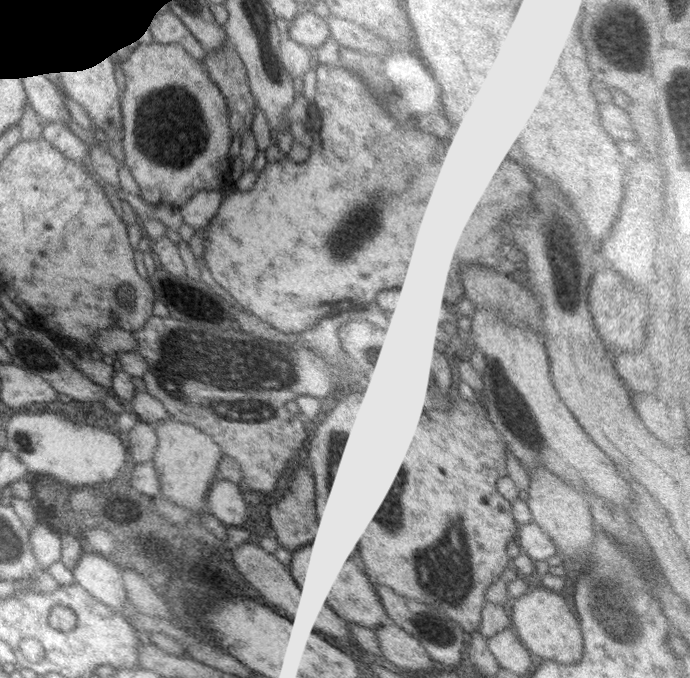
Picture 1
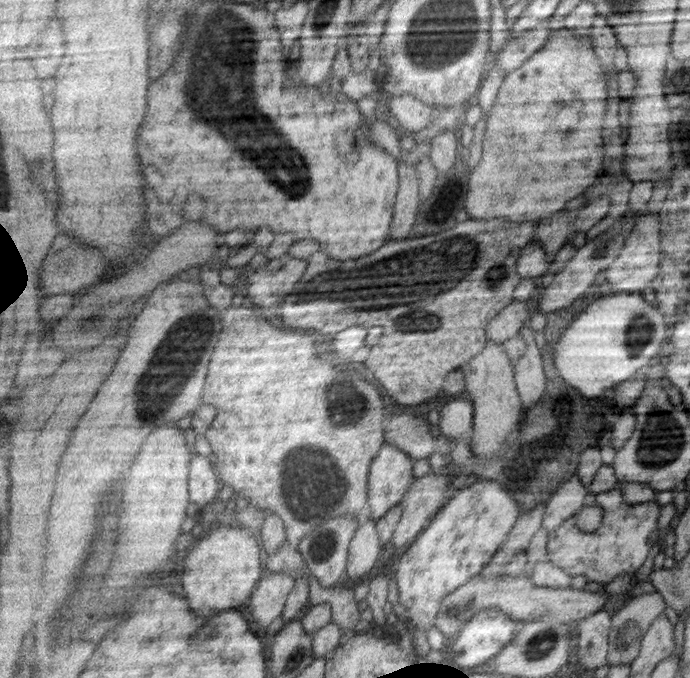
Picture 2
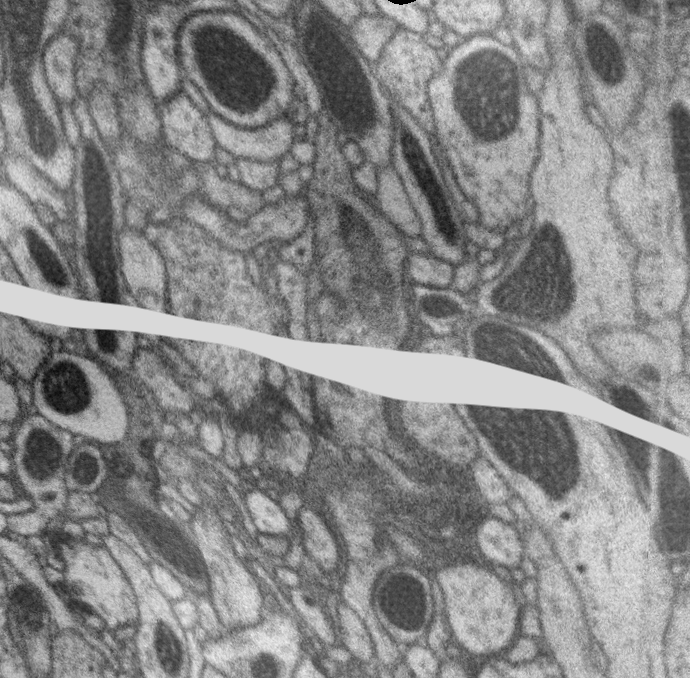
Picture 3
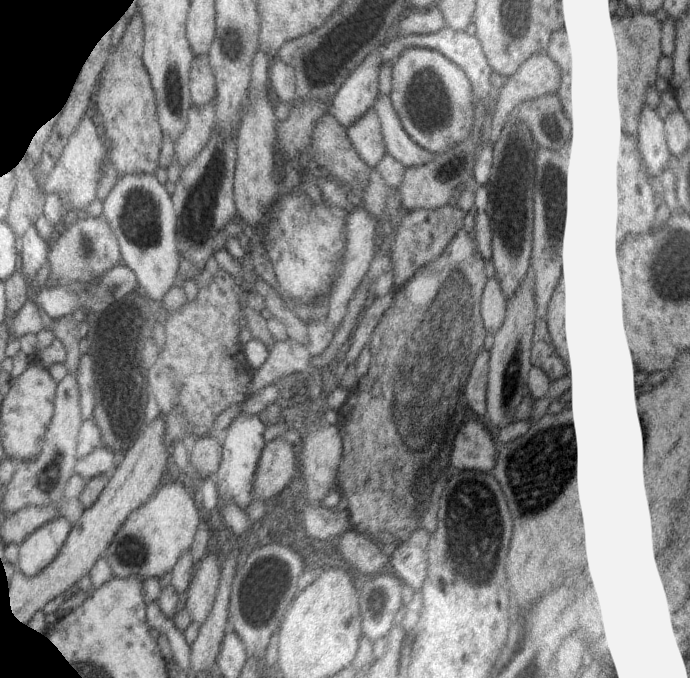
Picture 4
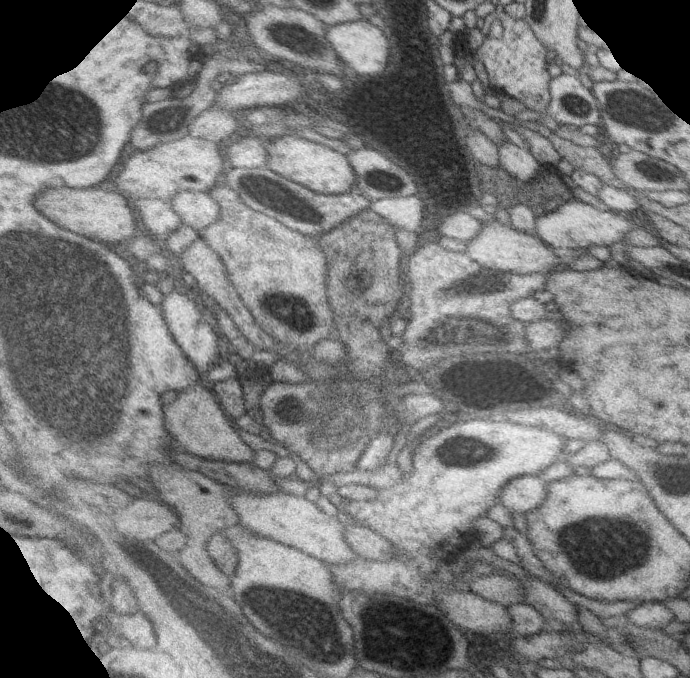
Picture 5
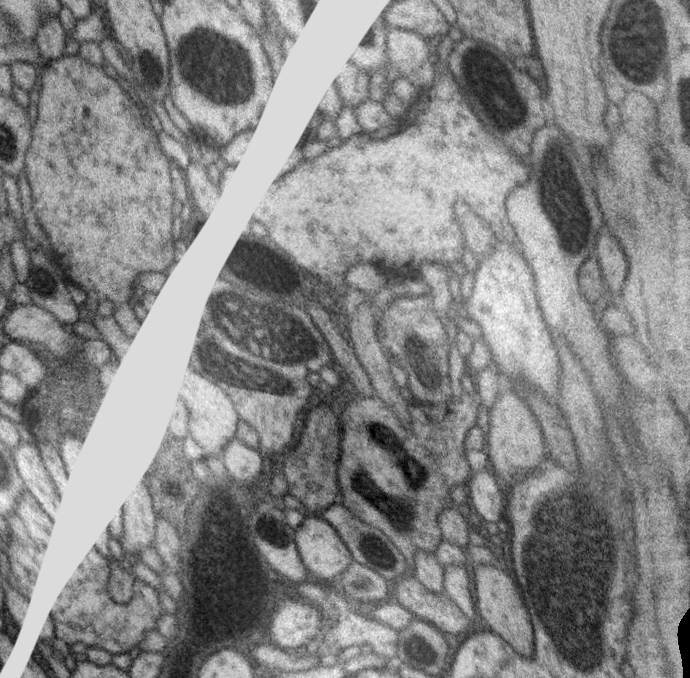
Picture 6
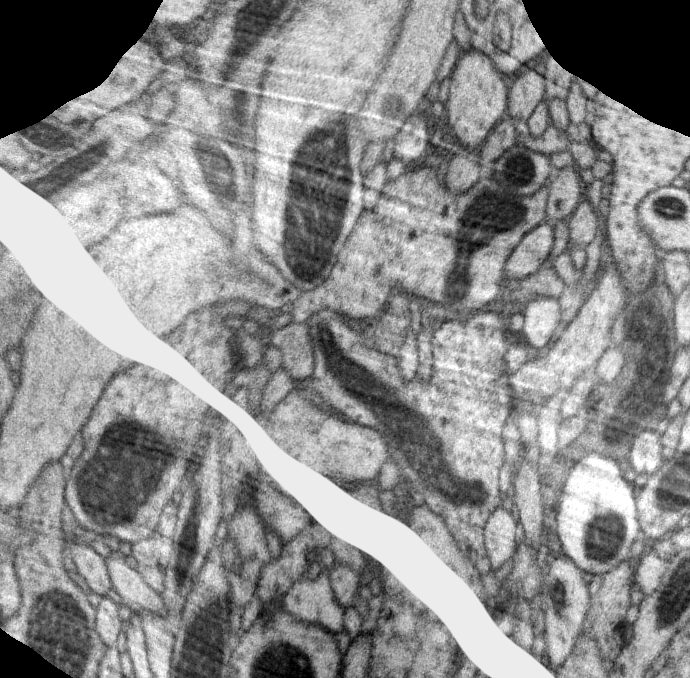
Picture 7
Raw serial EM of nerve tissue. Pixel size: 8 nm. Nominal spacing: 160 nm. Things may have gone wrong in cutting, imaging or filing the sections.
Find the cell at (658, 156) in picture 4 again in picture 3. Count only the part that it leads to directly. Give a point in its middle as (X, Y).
(407, 16)

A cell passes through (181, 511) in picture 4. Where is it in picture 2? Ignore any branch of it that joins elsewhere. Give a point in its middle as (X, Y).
(527, 603)

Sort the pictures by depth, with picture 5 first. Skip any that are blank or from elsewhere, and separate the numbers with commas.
5, 6, 1, 2, 7, 3, 4

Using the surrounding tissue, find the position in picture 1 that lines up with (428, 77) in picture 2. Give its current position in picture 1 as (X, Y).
(177, 178)

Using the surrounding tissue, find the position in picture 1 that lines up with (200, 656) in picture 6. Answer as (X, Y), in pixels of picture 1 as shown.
(177, 677)

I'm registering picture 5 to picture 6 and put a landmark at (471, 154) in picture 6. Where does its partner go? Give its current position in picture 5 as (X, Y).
(386, 582)

